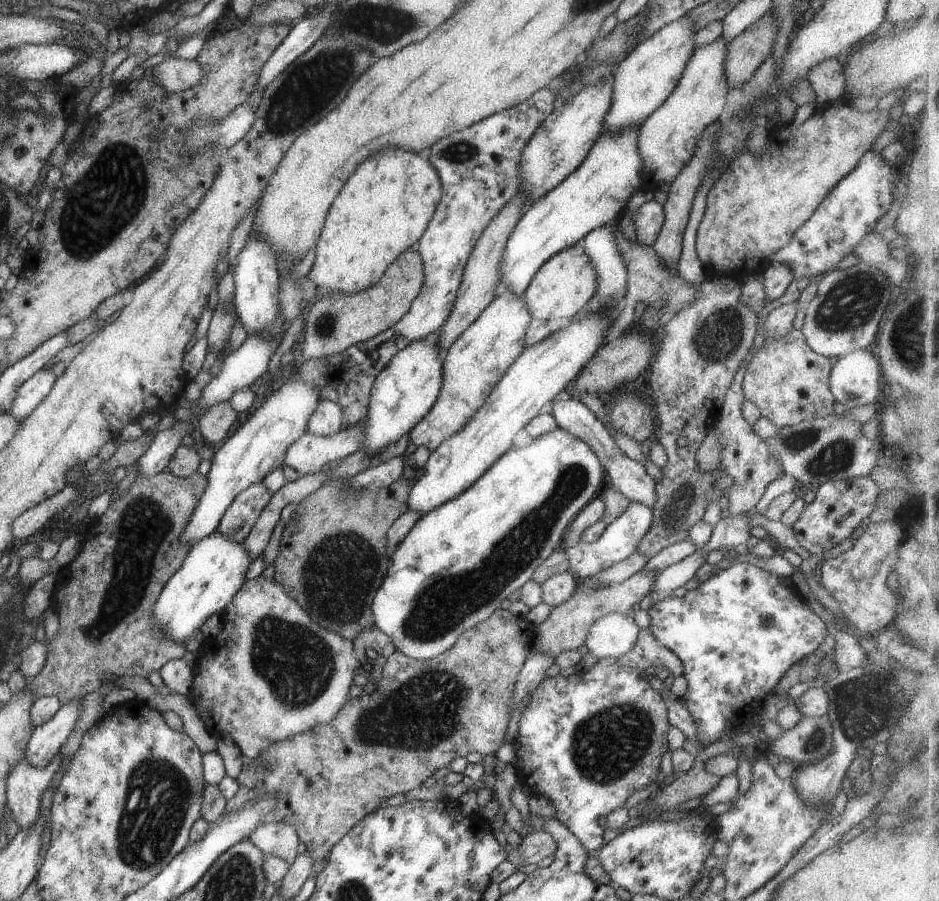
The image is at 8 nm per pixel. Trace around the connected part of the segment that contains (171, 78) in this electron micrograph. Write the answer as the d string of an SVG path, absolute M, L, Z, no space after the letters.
M173 55L153 69L153 74L160 81L160 87L168 92L190 90L204 80L204 70L198 62L179 59Z

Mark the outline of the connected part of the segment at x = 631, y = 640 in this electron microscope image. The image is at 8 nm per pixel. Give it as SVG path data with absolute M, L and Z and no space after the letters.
M634 612L604 614L592 622L584 644L597 660L604 657L618 659L634 648L640 631Z

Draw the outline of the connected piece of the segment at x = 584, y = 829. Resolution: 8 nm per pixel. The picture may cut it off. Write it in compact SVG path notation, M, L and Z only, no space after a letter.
M598 663L588 671L578 669L572 676L554 674L540 682L520 716L515 740L515 770L519 783L528 786L532 796L543 796L554 804L554 816L562 822L580 846L589 853L604 844L604 829L598 820L625 805L627 799L661 770L662 754L668 747L667 732L671 723L663 696L648 683L640 668L620 667L617 663L601 666Z

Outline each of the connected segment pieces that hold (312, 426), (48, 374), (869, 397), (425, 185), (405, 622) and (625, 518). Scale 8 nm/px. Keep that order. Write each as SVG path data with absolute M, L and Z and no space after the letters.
M321 399L314 412L310 414L307 432L318 436L332 436L343 428L343 413L339 404Z
M41 369L18 388L12 406L8 408L8 414L22 423L52 390L54 382L56 382L54 372L50 369Z
M865 349L840 357L831 370L828 388L835 402L855 411L860 406L881 402L882 385L880 362Z
M382 150L368 158L356 168L356 172L352 172L330 208L316 244L310 279L329 292L357 294L371 288L404 250L417 245L441 197L440 178L430 160L426 162L420 156L402 150Z
M558 428L548 434L543 434L534 438L534 442L524 448L512 447L509 449L488 471L480 476L463 494L456 496L450 502L442 504L440 508L430 510L416 522L416 525L408 532L408 536L400 542L396 552L390 557L391 564L387 576L378 588L373 599L372 612L374 627L388 636L397 651L406 654L409 658L416 660L429 660L436 658L449 650L456 644L458 638L466 631L476 626L480 622L487 620L497 610L502 601L518 591L526 582L532 579L536 568L560 547L562 536L568 529L571 521L583 510L594 498L596 491L602 482L603 467L600 465L598 456L594 450L574 434L569 434L568 430Z
M631 502L624 514L618 516L614 522L607 526L602 536L592 543L579 543L565 550L568 556L568 573L577 581L586 580L606 568L612 568L614 564L620 564L628 556L634 554L640 546L640 542L652 526L653 511L650 506L644 506L640 502Z

